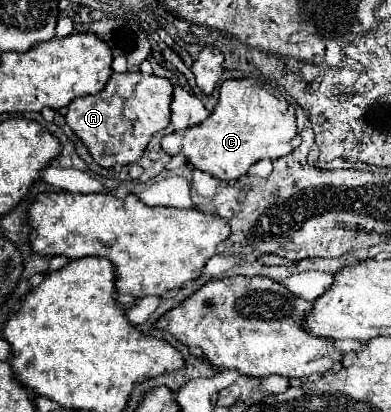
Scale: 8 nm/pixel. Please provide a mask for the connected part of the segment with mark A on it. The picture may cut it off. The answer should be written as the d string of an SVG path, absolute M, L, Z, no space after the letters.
M140 71L114 73L106 87L96 95L78 97L68 105L66 123L88 147L92 159L100 167L130 165L144 153L154 133L162 131L170 123L170 99L172 85L164 77L146 75Z

